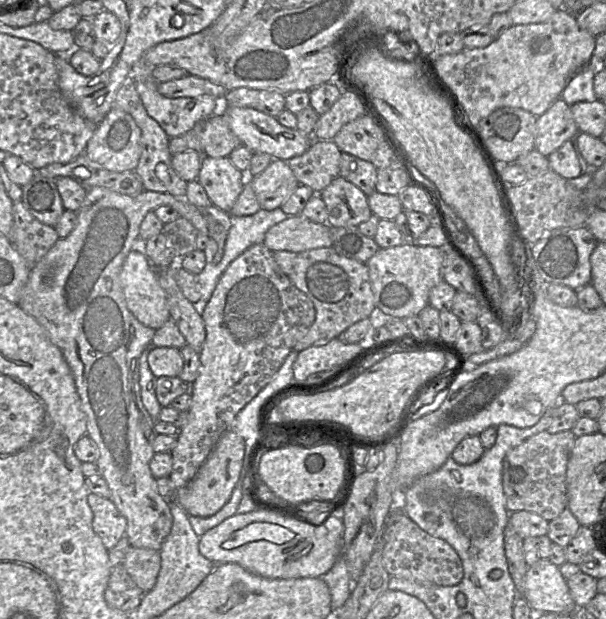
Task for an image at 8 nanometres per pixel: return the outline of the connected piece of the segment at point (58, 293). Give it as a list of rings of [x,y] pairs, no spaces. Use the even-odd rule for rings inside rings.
[[[97,186],[87,191],[86,197],[81,207],[76,212],[76,225],[72,232],[65,238],[59,238],[57,242],[52,246],[52,248],[41,258],[40,261],[38,261],[34,265],[31,265],[28,281],[21,290],[21,297],[17,303],[17,305],[24,312],[34,317],[37,322],[45,329],[51,342],[61,350],[63,357],[65,358],[67,364],[71,369],[75,381],[76,390],[81,400],[81,409],[87,417],[86,435],[95,442],[99,450],[99,457],[96,461],[96,464],[98,466],[100,476],[104,478],[110,489],[111,496],[109,499],[115,504],[118,511],[127,520],[125,537],[128,538],[130,546],[133,548],[146,548],[156,551],[160,551],[162,543],[169,535],[173,523],[173,517],[170,512],[170,502],[164,499],[159,494],[157,490],[156,479],[152,475],[149,467],[150,461],[155,454],[152,444],[155,436],[157,435],[154,432],[154,424],[156,421],[154,421],[150,417],[149,413],[143,405],[143,402],[141,400],[141,387],[139,383],[139,358],[142,352],[151,343],[156,330],[140,323],[127,308],[123,288],[119,279],[119,274],[127,255],[132,250],[134,242],[139,237],[139,228],[142,220],[148,212],[153,211],[155,208],[161,205],[172,207],[177,211],[179,216],[190,221],[198,232],[201,232],[209,238],[214,239],[218,244],[218,251],[215,254],[214,263],[218,263],[221,260],[227,235],[231,227],[232,216],[229,212],[221,210],[220,208],[212,204],[206,207],[196,206],[186,200],[185,197],[176,197],[168,193],[144,190],[138,195],[123,195],[108,188]]]

